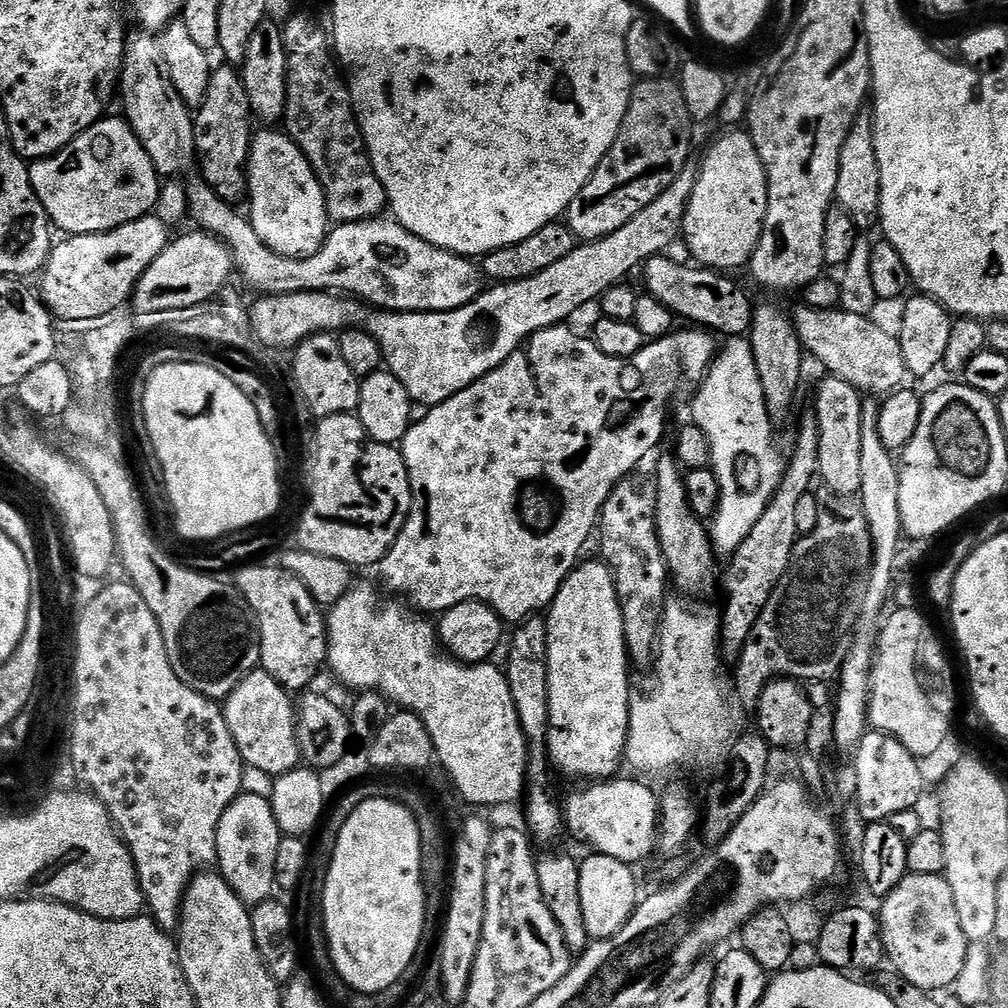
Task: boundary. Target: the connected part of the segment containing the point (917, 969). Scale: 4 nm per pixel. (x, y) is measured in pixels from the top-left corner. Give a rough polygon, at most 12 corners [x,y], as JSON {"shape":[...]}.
{"shape":[[909,874],[878,908],[887,963],[951,989],[969,940],[943,875]]}

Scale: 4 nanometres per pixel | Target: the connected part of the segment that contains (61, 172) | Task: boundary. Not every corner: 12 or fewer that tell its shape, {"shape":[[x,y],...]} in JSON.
{"shape":[[123,118],[28,174],[68,236],[149,215],[162,183]]}

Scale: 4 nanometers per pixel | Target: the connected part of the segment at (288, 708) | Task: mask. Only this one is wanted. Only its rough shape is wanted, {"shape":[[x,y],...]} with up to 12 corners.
{"shape":[[250,673],[223,701],[245,765],[301,763],[293,697]]}

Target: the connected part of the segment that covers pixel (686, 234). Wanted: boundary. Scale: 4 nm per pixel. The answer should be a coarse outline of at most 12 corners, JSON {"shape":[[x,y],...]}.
{"shape":[[747,131],[698,164],[683,243],[708,270],[751,261],[768,179]]}

